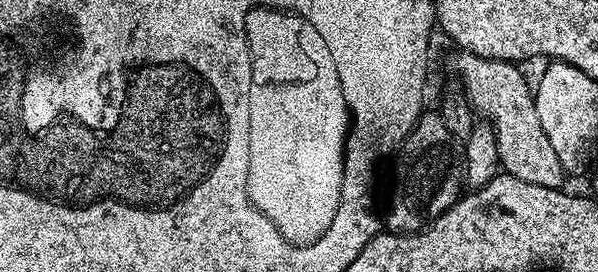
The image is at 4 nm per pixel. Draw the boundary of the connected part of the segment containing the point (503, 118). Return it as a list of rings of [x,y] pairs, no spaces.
[[[506,62],[504,66],[489,66],[489,74],[497,74],[493,82],[497,82],[497,100],[492,107],[497,112],[495,129],[497,131],[497,155],[505,154],[500,162],[504,173],[514,174],[519,180],[527,180],[527,184],[539,184],[552,190],[562,189],[566,184],[567,171],[555,154],[551,141],[539,120],[534,102],[534,91],[529,88],[526,75],[519,78],[505,78],[505,74],[513,74],[509,70],[513,63]]]

